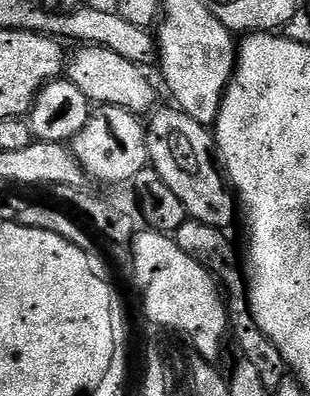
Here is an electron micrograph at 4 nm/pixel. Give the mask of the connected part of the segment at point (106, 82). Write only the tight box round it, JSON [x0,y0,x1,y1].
[66,45,157,117]

